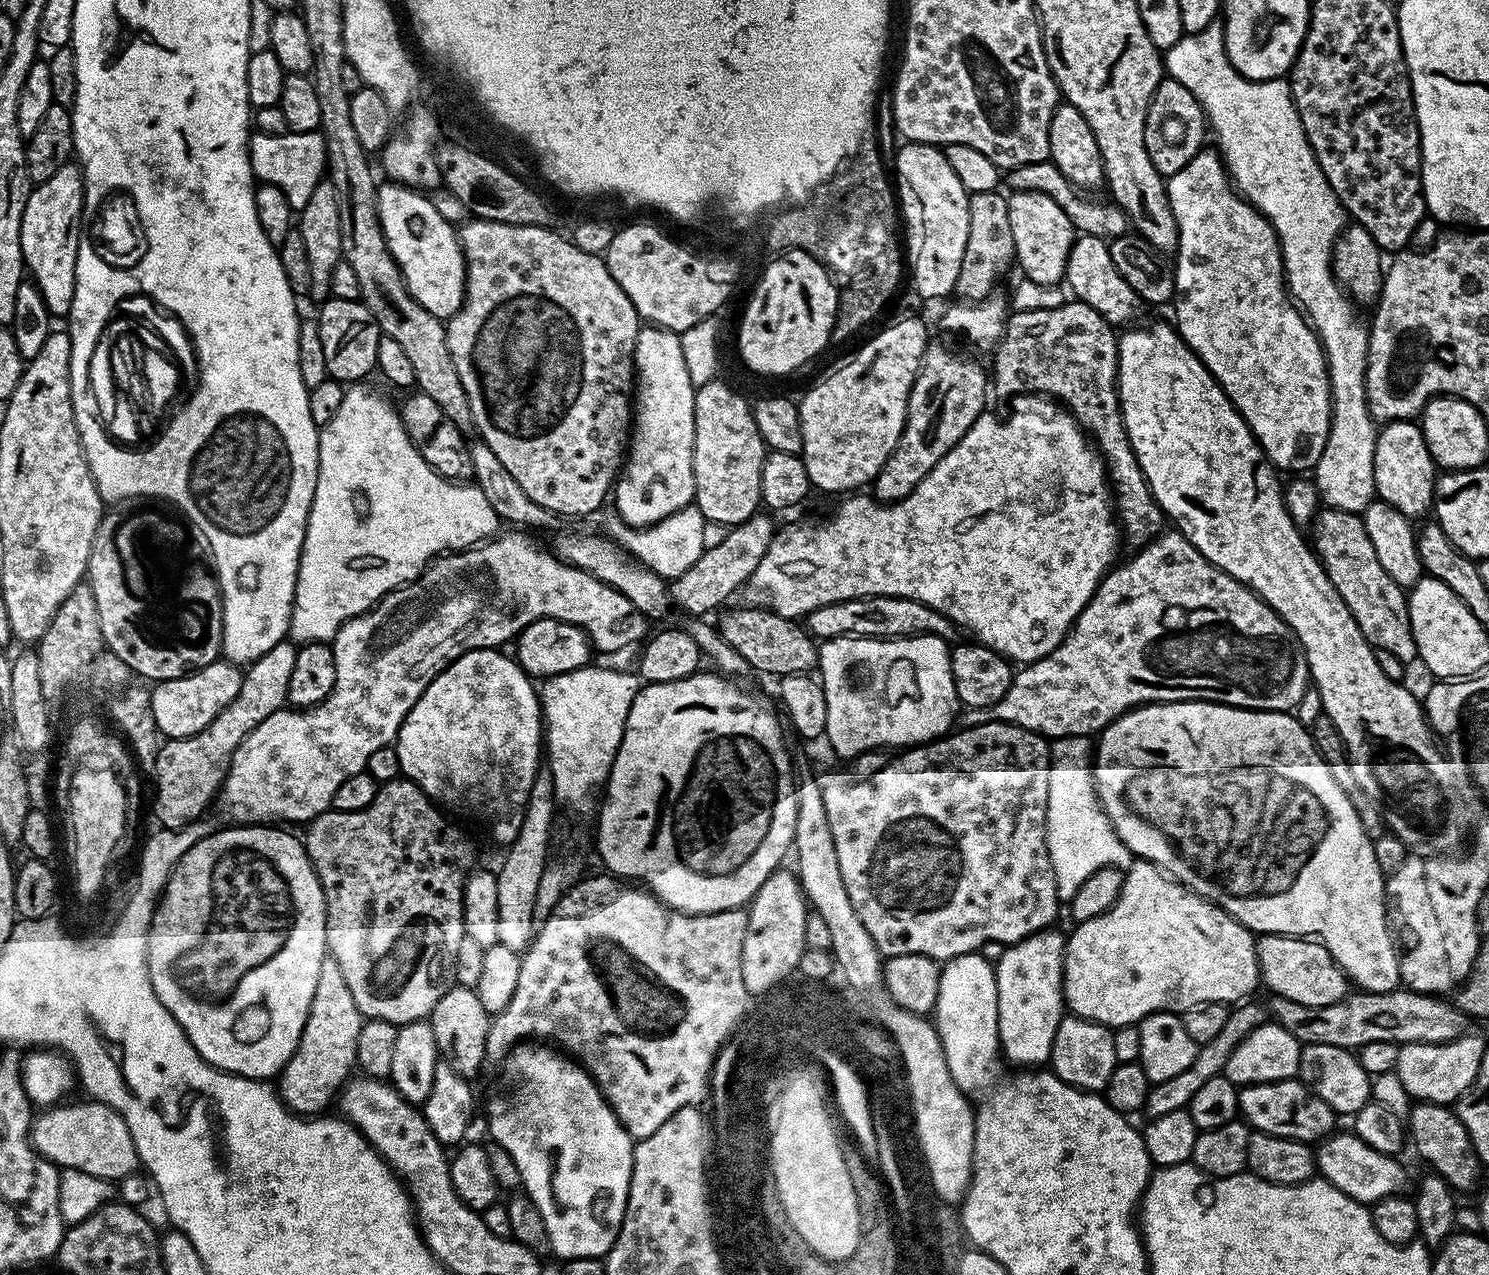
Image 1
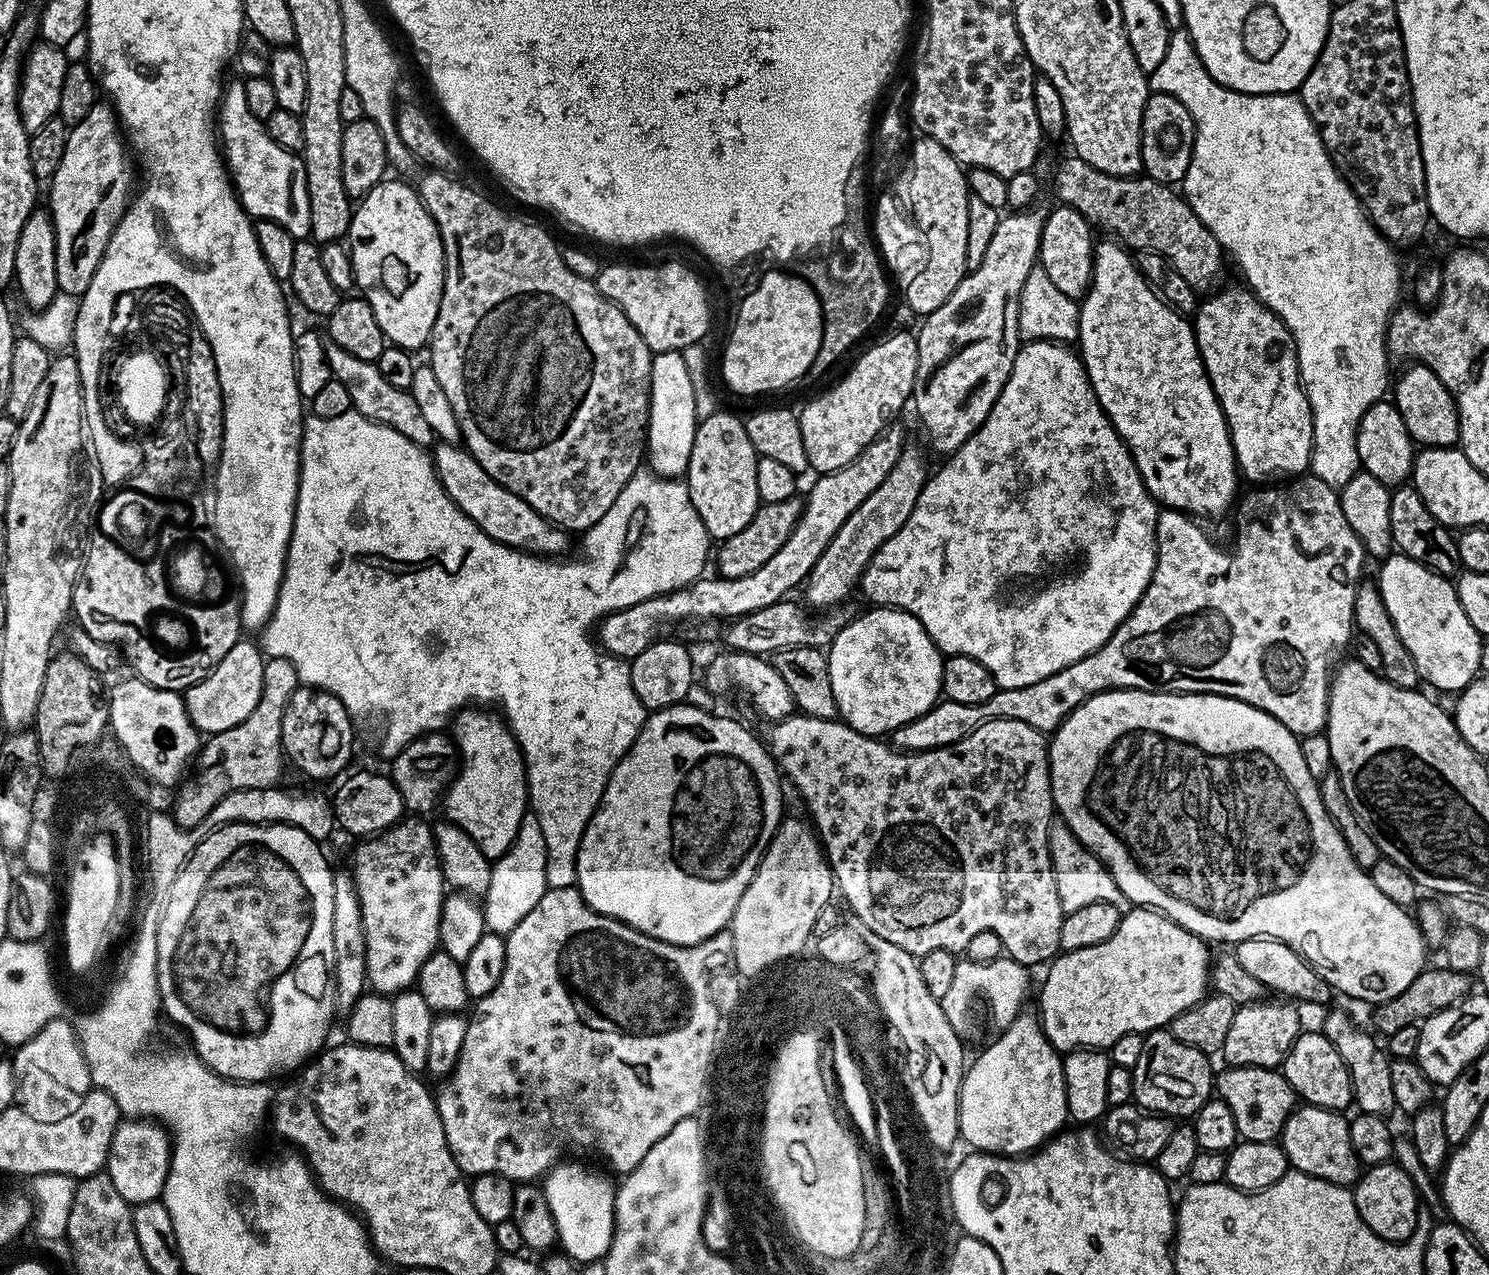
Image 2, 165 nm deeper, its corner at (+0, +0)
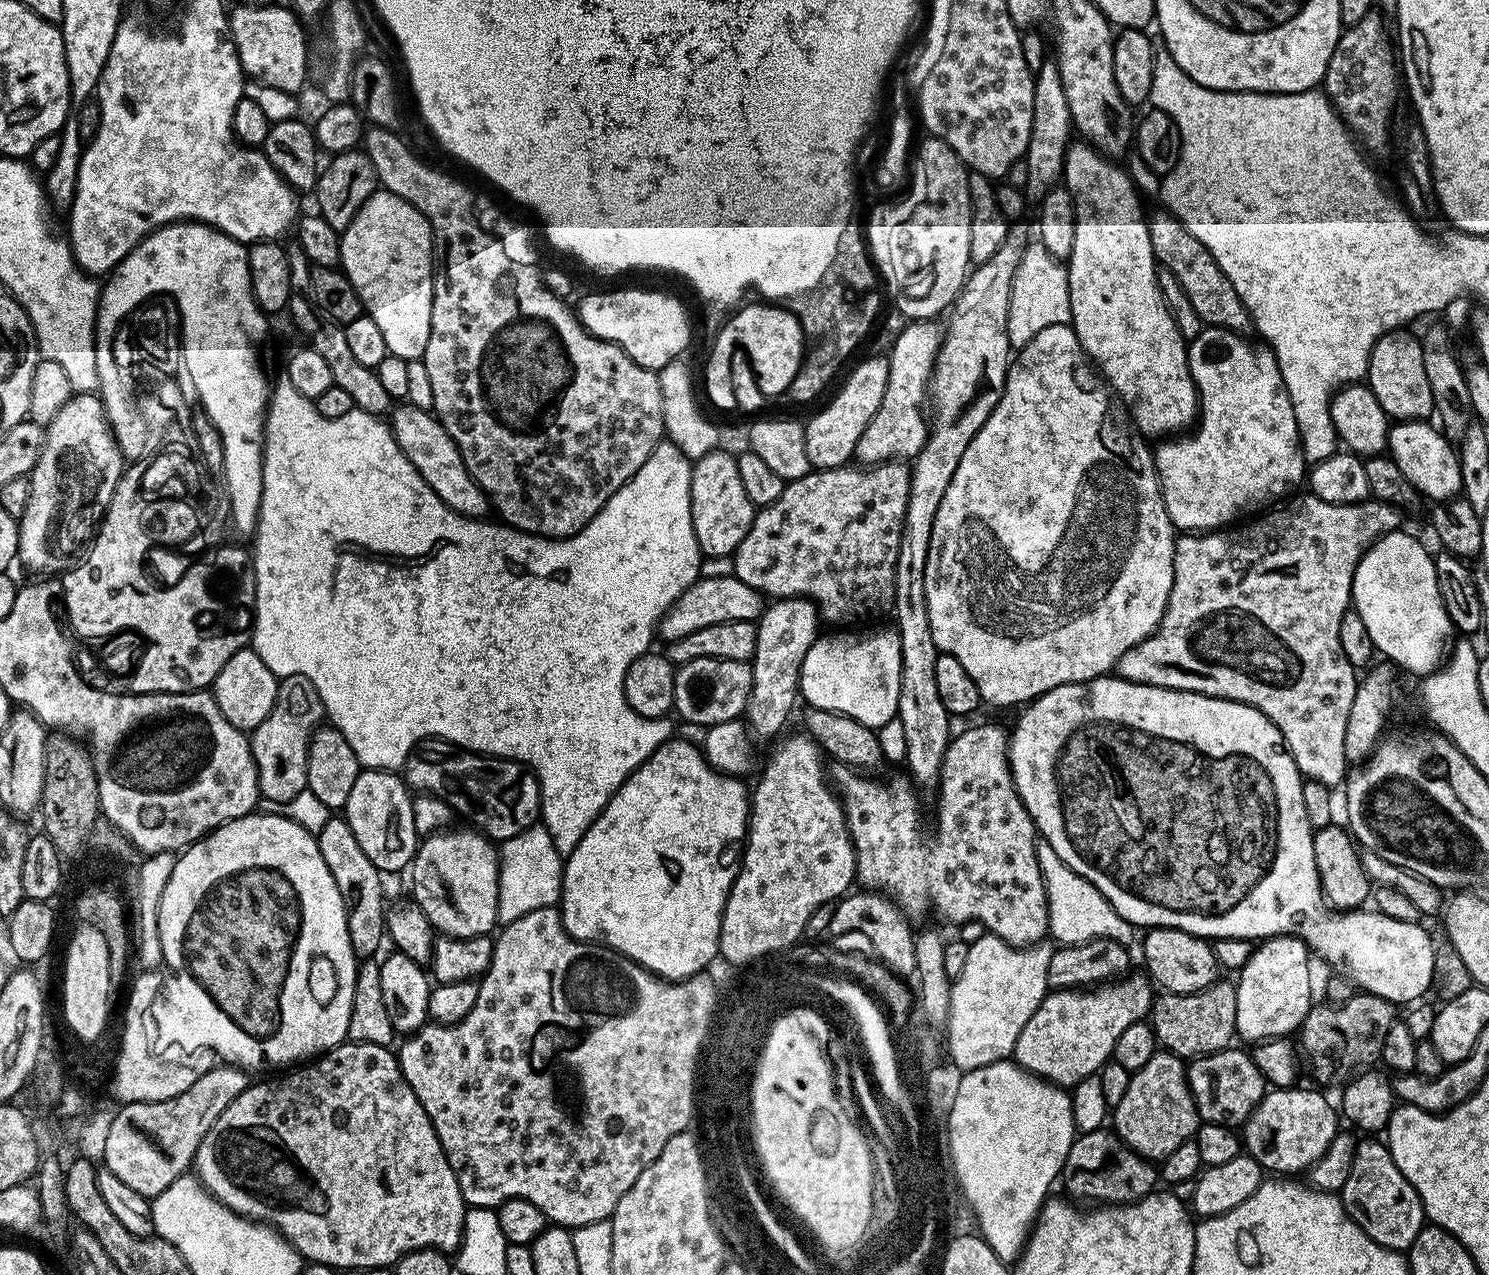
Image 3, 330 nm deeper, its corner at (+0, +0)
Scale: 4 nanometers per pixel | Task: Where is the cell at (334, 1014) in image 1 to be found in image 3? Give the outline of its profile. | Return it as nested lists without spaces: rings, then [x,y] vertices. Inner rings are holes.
[[[330,818],[322,830],[315,833],[316,845],[322,854],[322,862],[326,862],[326,870],[334,878],[334,886],[338,886],[338,894],[342,894],[344,908],[348,912],[348,933],[350,946],[358,958],[372,958],[377,955],[380,943],[386,940],[386,903],[384,904],[384,884],[382,874],[366,858],[362,846],[358,846],[358,838],[354,838],[354,830],[350,830],[347,820]]]

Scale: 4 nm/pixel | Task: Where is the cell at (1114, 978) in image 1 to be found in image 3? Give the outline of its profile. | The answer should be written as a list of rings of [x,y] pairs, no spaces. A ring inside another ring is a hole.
[[[1128,974],[1115,984],[1101,985],[1099,988],[1089,990],[1076,988],[1063,988],[1047,993],[1044,1000],[1034,1010],[1026,1026],[1013,1046],[1011,1055],[1015,1063],[1019,1064],[1025,1072],[1034,1076],[1042,1076],[1051,1084],[1058,1084],[1065,1090],[1071,1090],[1082,1078],[1095,1076],[1101,1066],[1112,1059],[1112,1051],[1118,1038],[1127,1028],[1141,1023],[1151,1013],[1154,999],[1154,988],[1147,975],[1132,976]]]

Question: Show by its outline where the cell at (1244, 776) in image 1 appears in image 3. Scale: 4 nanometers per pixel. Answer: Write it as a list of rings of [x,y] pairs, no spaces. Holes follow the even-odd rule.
[[[1107,675],[1099,680],[1085,680],[1082,684],[1058,686],[1031,701],[1021,712],[1024,713],[1017,718],[1016,729],[1010,732],[1008,763],[1012,766],[1012,781],[1016,783],[1018,794],[1036,824],[1037,833],[1043,843],[1049,844],[1054,854],[1058,854],[1058,858],[1074,870],[1074,874],[1086,878],[1108,899],[1110,906],[1114,906],[1116,913],[1127,924],[1140,930],[1177,928],[1216,940],[1242,938],[1256,942],[1274,936],[1299,936],[1315,955],[1317,952],[1325,956],[1336,970],[1344,967],[1347,979],[1367,995],[1381,996],[1397,1006],[1408,1006],[1419,1001],[1424,991],[1427,993],[1431,989],[1436,944],[1428,937],[1423,923],[1398,922],[1398,918],[1386,918],[1386,914],[1375,910],[1329,910],[1326,907],[1314,862],[1314,829],[1306,818],[1306,806],[1302,802],[1304,780],[1296,769],[1294,758],[1284,747],[1282,734],[1274,722],[1270,722],[1270,718],[1263,716],[1258,709],[1233,700],[1222,700],[1218,696],[1155,688]]]

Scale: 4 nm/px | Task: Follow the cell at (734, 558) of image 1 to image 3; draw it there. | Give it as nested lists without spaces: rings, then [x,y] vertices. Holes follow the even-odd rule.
[[[889,460],[887,464],[873,464],[871,467],[852,467],[841,466],[839,468],[809,470],[802,478],[787,481],[778,499],[757,511],[746,538],[742,538],[742,542],[737,546],[730,560],[730,563],[736,567],[733,568],[735,576],[742,582],[746,582],[746,586],[750,586],[756,592],[767,594],[772,598],[802,596],[811,600],[816,605],[821,621],[825,625],[848,626],[844,624],[860,624],[867,616],[887,617],[891,613],[892,603],[894,602],[894,570],[898,562],[898,546],[904,533],[904,519],[906,518],[906,506],[910,498],[912,473],[909,465],[899,460]]]

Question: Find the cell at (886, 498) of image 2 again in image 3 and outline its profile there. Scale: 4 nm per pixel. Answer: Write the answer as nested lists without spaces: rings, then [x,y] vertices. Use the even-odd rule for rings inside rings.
[[[789,596],[773,599],[765,607],[756,624],[756,630],[757,646],[750,661],[752,665],[752,689],[748,704],[744,708],[743,719],[746,721],[749,733],[755,739],[757,736],[760,740],[766,740],[770,736],[777,735],[776,737],[779,737],[785,731],[785,729],[783,730],[784,723],[787,722],[788,715],[791,714],[796,700],[798,704],[802,662],[806,658],[806,650],[810,650],[810,646],[814,646],[814,642],[821,635],[822,621],[816,605],[811,600],[802,596]]]

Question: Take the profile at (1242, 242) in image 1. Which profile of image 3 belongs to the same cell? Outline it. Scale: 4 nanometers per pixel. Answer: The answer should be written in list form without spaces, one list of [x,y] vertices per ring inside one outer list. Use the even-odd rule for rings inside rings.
[[[1205,326],[1198,338],[1188,344],[1188,365],[1200,398],[1199,420],[1191,434],[1165,439],[1161,443],[1164,445],[1154,452],[1160,493],[1164,495],[1172,527],[1181,533],[1223,530],[1235,521],[1232,519],[1239,512],[1247,510],[1248,504],[1260,504],[1275,496],[1287,497],[1293,491],[1291,488],[1305,479],[1306,461],[1300,448],[1298,422],[1276,356],[1267,344],[1251,344],[1248,339],[1247,335],[1225,328]]]

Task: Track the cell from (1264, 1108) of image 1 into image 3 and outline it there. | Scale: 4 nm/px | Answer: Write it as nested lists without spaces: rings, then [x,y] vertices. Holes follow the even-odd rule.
[[[1229,1046],[1222,1049],[1221,1052],[1215,1052],[1209,1056],[1197,1056],[1187,1065],[1187,1069],[1188,1085],[1192,1091],[1192,1097],[1201,1121],[1205,1124],[1243,1125],[1244,1121],[1250,1118],[1252,1111],[1260,1105],[1266,1091],[1264,1076],[1252,1061],[1251,1055],[1247,1051],[1239,1052],[1236,1046]]]

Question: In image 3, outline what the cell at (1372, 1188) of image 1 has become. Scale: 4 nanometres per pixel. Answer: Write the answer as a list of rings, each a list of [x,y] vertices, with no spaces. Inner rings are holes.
[[[1293,1086],[1291,1088],[1278,1088],[1265,1091],[1260,1105],[1250,1114],[1250,1118],[1242,1125],[1242,1144],[1247,1155],[1253,1156],[1260,1163],[1261,1168],[1272,1174],[1296,1174],[1311,1169],[1312,1165],[1326,1154],[1330,1142],[1338,1131],[1336,1118],[1337,1109],[1332,1109],[1332,1104],[1320,1092],[1311,1092],[1308,1088]]]

